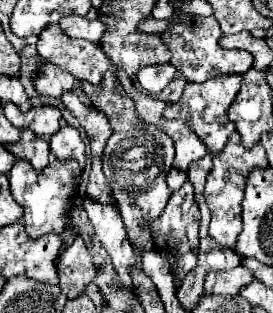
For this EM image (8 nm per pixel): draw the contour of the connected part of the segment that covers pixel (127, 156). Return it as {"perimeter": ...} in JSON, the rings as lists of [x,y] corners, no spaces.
{"perimeter":[[[112,70],[104,74],[102,84],[92,86],[90,82],[82,82],[80,86],[92,100],[92,106],[104,112],[112,124],[112,136],[108,138],[102,154],[102,170],[126,224],[128,238],[134,250],[140,254],[144,252],[144,248],[154,248],[150,222],[160,216],[160,210],[164,210],[172,194],[166,184],[166,174],[172,168],[174,144],[160,128],[148,126],[136,118],[134,100],[130,100],[130,96],[120,90],[116,74]]]}

